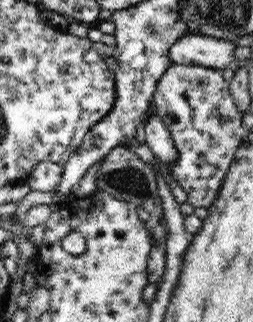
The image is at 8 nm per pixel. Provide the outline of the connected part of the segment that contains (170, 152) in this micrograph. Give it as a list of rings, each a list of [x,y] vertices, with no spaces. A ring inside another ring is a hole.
[[[152,109],[145,123],[146,140],[156,158],[164,164],[174,164],[179,155],[175,144],[171,139],[170,131],[167,129],[166,121],[157,116]]]

